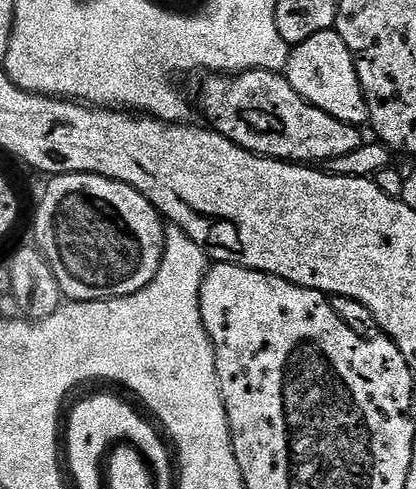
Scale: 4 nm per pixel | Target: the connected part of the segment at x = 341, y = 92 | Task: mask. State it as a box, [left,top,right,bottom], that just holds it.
[284,31,369,129]

